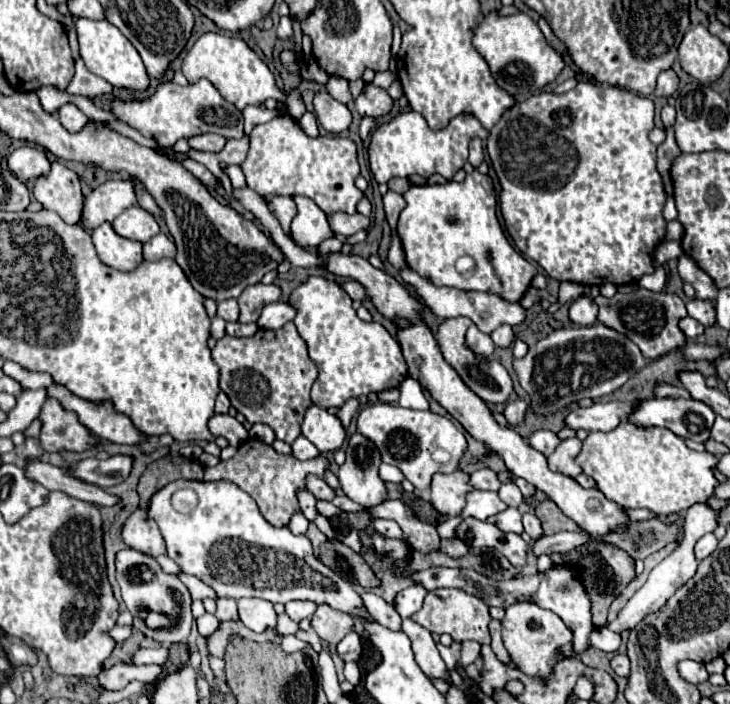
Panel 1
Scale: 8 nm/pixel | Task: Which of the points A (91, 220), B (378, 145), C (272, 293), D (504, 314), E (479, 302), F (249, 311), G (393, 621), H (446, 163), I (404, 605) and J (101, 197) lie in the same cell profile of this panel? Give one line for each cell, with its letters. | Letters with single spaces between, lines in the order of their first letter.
A J
B H
C F
D E
G
I

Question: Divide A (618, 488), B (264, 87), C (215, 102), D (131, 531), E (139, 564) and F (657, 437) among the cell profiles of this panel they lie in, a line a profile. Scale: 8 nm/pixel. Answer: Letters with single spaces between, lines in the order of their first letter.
A F
B
C
D
E

